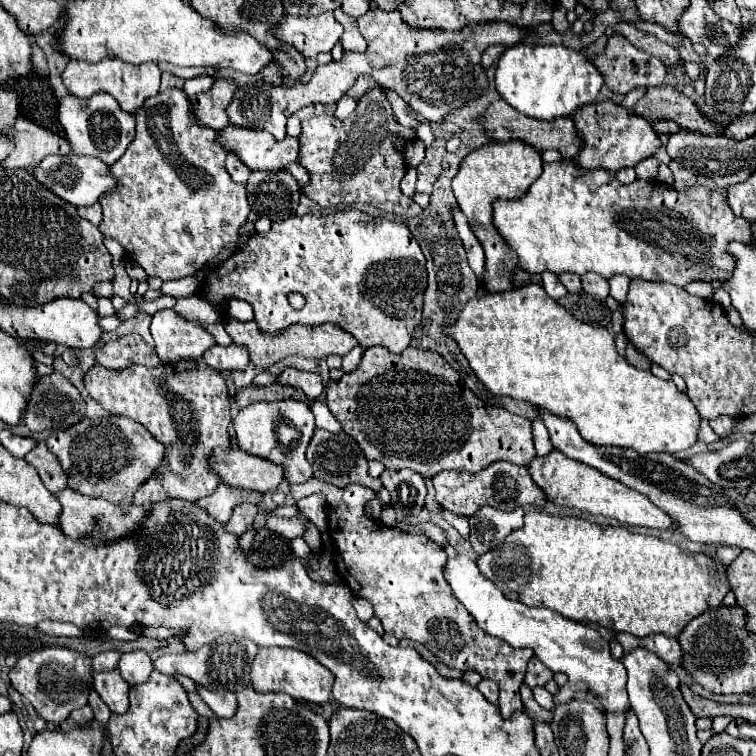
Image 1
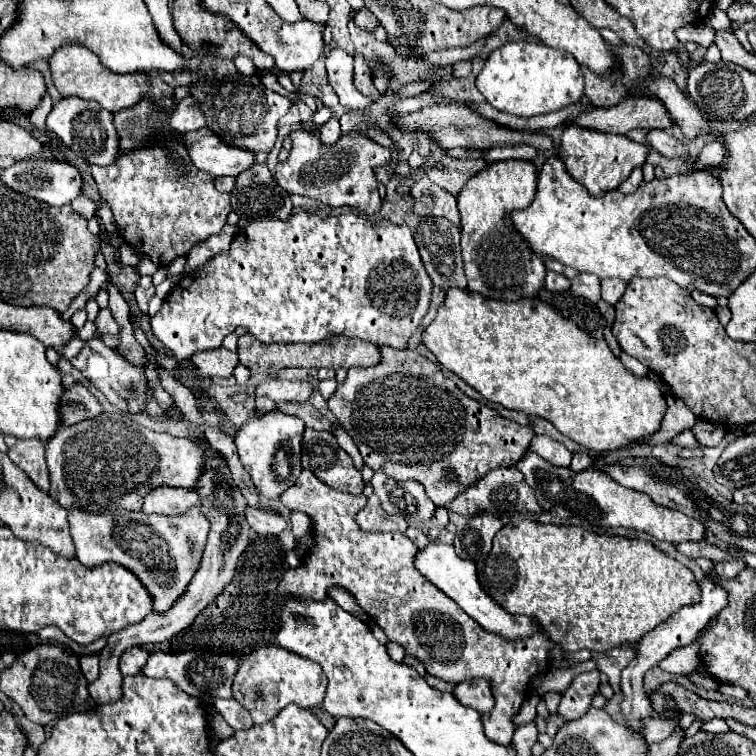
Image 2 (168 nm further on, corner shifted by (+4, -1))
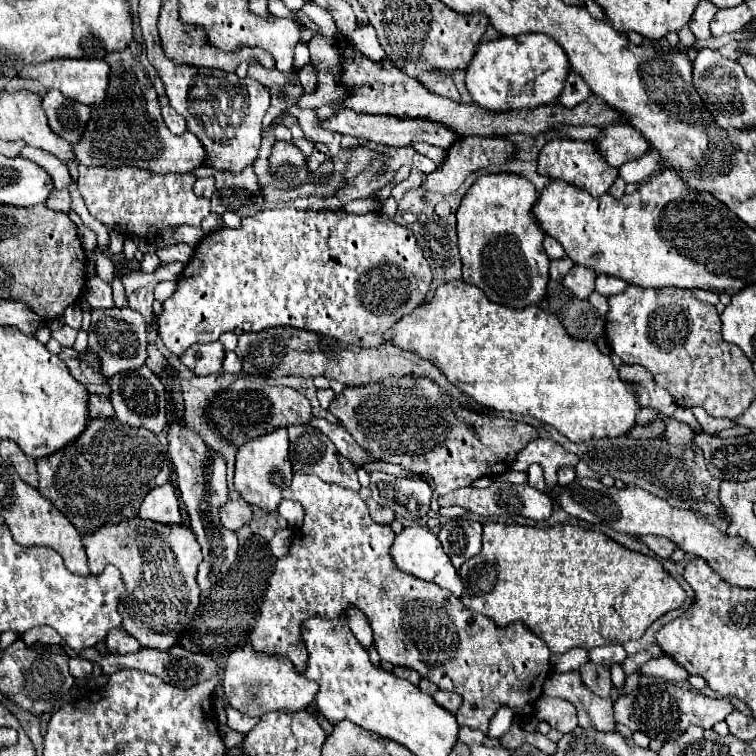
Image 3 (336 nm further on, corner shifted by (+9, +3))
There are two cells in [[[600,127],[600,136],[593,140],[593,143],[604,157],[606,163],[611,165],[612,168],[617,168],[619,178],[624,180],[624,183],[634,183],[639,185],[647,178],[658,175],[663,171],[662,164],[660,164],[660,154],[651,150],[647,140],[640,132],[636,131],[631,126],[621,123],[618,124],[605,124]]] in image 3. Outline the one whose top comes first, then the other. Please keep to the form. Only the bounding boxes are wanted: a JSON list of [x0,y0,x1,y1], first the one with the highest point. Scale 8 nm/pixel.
[[593,123,651,168],[617,150,663,185]]

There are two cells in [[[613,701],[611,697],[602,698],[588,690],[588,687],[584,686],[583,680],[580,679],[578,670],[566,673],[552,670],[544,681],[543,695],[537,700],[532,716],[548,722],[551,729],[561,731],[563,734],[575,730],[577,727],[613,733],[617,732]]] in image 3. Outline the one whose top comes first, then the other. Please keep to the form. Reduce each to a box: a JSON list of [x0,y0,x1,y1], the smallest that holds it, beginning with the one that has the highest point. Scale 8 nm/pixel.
[[543,671,616,732],[532,695,578,734]]

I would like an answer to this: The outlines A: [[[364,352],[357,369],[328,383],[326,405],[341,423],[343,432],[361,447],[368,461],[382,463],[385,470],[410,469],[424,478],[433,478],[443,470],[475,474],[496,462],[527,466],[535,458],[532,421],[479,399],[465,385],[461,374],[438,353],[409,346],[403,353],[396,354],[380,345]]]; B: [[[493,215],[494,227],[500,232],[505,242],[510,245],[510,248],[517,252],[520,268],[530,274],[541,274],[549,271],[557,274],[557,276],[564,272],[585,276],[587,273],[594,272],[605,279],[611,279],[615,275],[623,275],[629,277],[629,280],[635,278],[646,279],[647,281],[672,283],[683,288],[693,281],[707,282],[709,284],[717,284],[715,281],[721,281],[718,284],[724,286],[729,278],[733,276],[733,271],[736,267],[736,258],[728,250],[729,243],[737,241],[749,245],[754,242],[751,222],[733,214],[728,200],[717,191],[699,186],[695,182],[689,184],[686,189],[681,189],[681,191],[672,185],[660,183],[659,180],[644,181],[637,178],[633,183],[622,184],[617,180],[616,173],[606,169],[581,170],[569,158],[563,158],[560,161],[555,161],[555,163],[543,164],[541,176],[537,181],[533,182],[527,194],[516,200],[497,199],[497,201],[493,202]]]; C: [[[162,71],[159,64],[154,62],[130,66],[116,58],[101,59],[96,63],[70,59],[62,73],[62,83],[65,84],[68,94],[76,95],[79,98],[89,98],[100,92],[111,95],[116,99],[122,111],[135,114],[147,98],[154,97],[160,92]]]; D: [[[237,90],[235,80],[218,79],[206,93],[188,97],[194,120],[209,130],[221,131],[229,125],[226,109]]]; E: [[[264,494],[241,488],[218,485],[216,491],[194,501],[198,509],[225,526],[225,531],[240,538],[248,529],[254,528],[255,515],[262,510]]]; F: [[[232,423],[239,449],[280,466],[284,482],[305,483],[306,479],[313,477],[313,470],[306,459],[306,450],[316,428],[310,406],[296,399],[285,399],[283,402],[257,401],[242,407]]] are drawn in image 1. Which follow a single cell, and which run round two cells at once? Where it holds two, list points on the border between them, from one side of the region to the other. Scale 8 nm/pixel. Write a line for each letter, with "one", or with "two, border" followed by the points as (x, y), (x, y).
A: one
B: one
C: one
D: one
E: two, border (261, 505), (249, 501), (239, 502), (232, 509), (225, 525)
F: one

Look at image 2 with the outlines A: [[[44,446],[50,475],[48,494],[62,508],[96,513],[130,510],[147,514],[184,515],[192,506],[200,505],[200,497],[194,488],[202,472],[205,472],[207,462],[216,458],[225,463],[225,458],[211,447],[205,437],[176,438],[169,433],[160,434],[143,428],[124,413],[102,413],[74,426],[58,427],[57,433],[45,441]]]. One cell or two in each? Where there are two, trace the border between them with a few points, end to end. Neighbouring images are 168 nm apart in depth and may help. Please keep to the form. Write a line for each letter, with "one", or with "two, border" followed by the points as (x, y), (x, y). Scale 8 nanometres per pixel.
A: two, border (193, 489), (168, 485), (154, 487), (144, 496), (142, 510)

